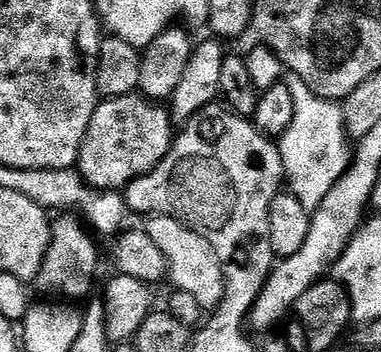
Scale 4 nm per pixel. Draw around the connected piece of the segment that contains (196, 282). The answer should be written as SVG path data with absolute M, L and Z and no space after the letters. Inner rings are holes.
M170 216L148 217L143 231L151 238L159 250L163 250L166 262L169 263L168 279L173 279L176 291L187 291L199 302L202 310L216 310L221 306L225 296L225 275L221 269L218 253L199 234L195 234L187 226L183 226Z

